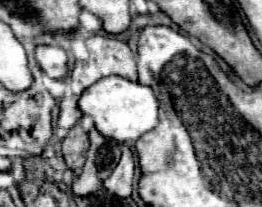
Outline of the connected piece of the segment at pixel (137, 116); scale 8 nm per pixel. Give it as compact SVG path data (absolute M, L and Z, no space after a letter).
M105 77L97 81L95 85L87 87L83 95L79 97L77 107L81 109L83 115L89 115L95 123L95 129L117 143L125 143L130 148L134 148L137 140L143 133L153 129L159 119L159 103L151 91L151 87L141 85L137 81L127 81L123 77Z

